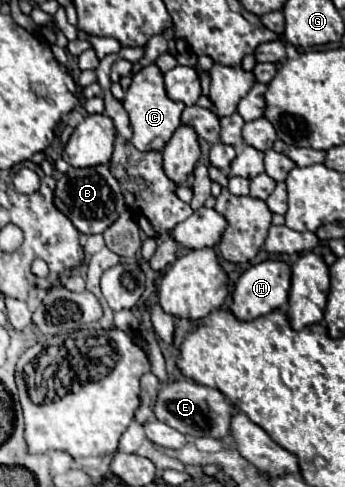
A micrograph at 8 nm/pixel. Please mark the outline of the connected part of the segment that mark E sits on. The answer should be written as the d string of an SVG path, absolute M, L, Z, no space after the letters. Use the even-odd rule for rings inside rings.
M168 382L158 388L158 398L154 402L154 416L160 422L170 422L172 428L186 436L210 436L226 438L230 434L230 414L232 406L224 394L216 388L208 388L196 382Z

